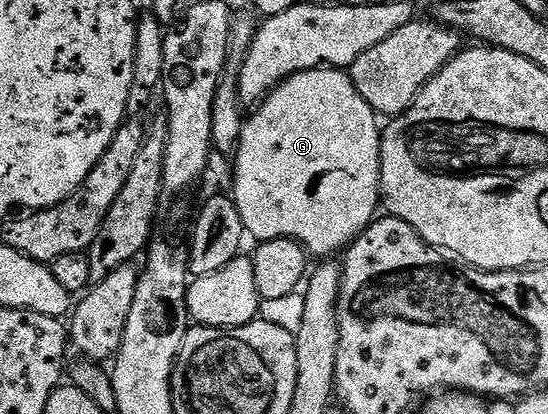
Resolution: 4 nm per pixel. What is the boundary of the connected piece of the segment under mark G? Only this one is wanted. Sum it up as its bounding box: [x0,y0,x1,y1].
[232,68,382,256]

